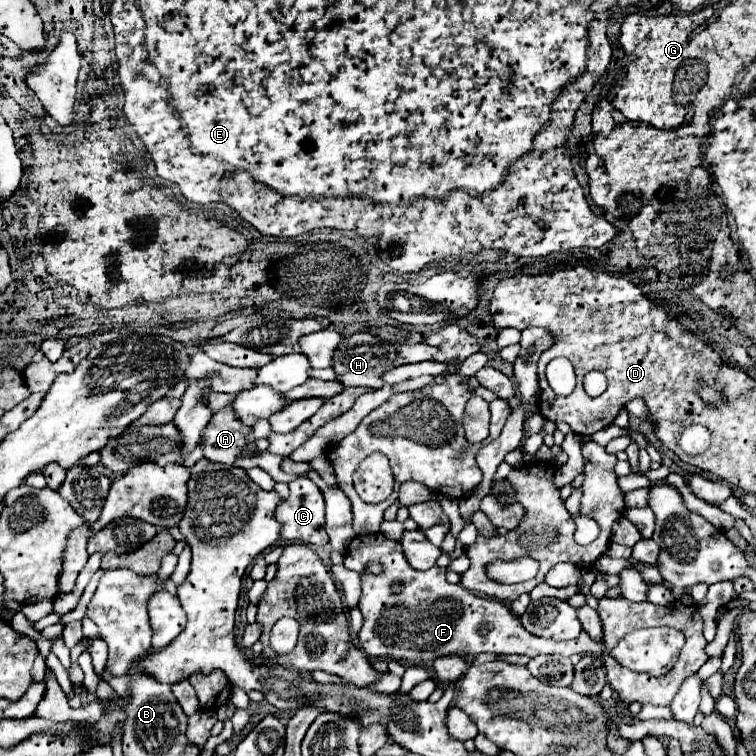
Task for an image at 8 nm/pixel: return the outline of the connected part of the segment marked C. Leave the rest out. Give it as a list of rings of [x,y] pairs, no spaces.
[[[296,477],[290,483],[290,497],[276,507],[276,519],[282,523],[280,541],[328,543],[324,529],[324,497],[308,477]]]

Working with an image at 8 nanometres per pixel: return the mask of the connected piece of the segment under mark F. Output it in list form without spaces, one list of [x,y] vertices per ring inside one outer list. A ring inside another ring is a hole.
[[[382,533],[354,537],[346,551],[344,567],[356,571],[362,579],[358,609],[364,615],[364,625],[358,633],[358,645],[372,659],[426,665],[446,655],[472,657],[478,653],[518,653],[534,657],[540,653],[558,653],[570,657],[574,653],[590,653],[600,657],[604,651],[604,645],[590,639],[584,631],[572,641],[550,641],[530,635],[522,627],[520,619],[500,601],[478,597],[462,585],[448,583],[444,567],[434,565],[428,571],[412,569],[402,553],[402,545]],[[370,563],[380,563],[382,573],[368,573],[366,567]],[[394,583],[400,583],[400,593],[392,591]]]

